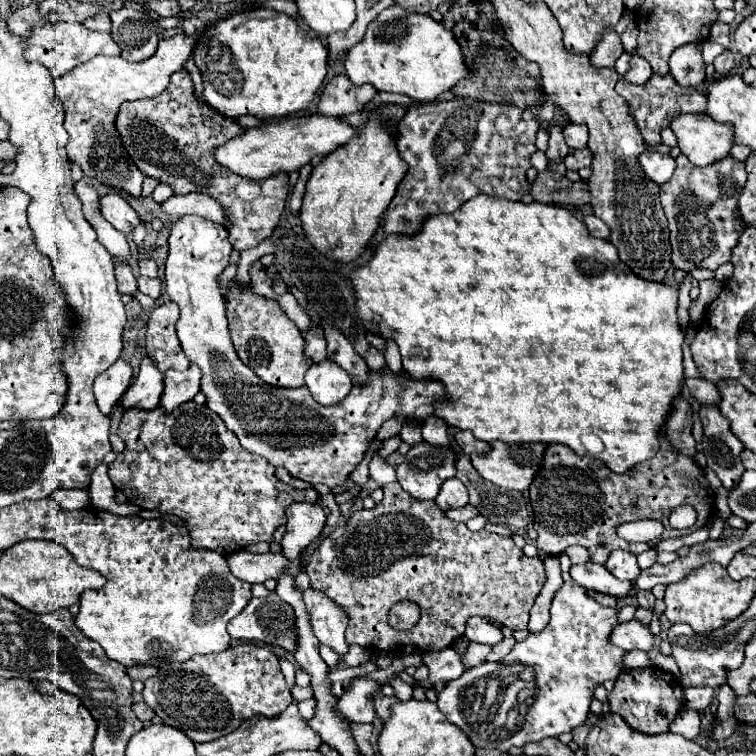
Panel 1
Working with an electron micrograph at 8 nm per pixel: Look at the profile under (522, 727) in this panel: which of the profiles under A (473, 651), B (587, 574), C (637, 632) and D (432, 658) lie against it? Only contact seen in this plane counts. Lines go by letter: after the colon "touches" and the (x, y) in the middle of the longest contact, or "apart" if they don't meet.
A: touches (475, 666)
B: touches (579, 585)
C: touches (614, 644)
D: touches (457, 677)

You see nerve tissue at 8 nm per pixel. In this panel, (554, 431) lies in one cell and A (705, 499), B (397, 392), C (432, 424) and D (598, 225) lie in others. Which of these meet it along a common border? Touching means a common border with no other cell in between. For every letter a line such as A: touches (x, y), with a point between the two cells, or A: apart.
A: touches (633, 465)
B: touches (434, 381)
C: touches (441, 419)
D: touches (590, 233)

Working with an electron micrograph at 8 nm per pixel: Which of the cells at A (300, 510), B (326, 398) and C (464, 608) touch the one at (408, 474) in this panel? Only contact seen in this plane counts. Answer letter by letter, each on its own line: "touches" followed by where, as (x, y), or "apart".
A: apart
B: apart
C: touches (412, 495)

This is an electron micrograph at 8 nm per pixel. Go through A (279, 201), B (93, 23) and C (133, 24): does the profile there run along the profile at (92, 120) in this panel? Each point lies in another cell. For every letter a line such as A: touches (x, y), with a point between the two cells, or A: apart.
A: touches (134, 100)
B: apart
C: touches (141, 61)

